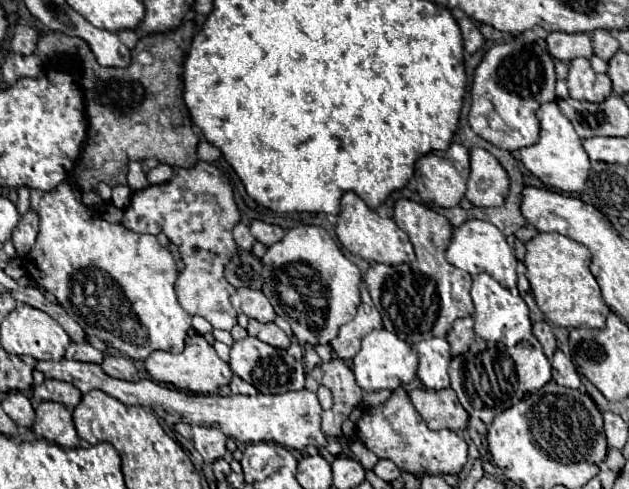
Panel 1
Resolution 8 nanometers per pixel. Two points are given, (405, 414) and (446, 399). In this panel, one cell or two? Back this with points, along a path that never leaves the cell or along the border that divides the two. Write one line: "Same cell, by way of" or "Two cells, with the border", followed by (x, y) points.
Two cells, with the border (409, 389), (409, 397), (415, 409), (421, 414), (425, 423), (427, 423), (427, 427), (430, 427), (433, 431), (450, 429), (451, 431), (461, 433)

